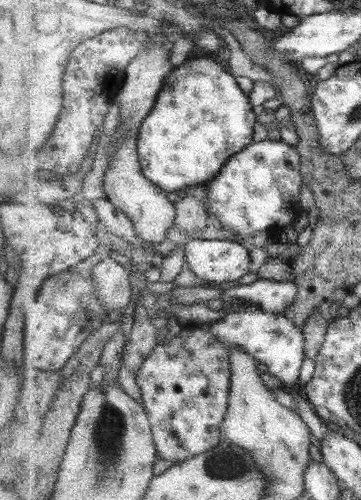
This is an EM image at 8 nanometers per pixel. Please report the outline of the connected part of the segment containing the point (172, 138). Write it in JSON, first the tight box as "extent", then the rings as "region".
{"extent":[138,57,259,194],"region":[[[205,57],[185,60],[169,74],[155,108],[140,128],[138,150],[145,176],[167,194],[184,189],[190,191],[196,185],[212,181],[233,155],[243,152],[254,143],[253,134],[259,124],[249,98],[239,88],[235,76],[225,72],[217,62]]]}

